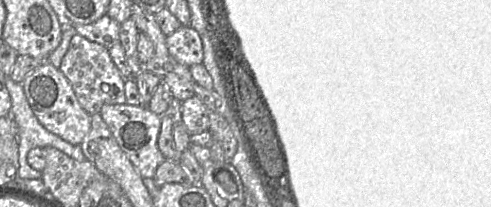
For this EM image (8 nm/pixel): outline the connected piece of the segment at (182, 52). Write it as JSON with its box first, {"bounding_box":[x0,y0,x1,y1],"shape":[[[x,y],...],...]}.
{"bounding_box":[166,25,203,67],"shape":[[[181,25],[166,37],[169,54],[179,63],[191,67],[203,61],[202,41],[198,32]]]}

